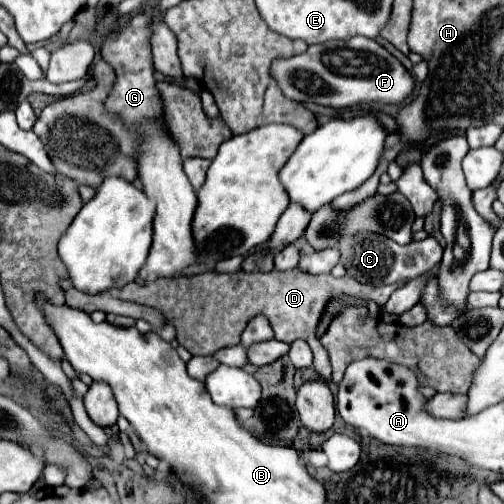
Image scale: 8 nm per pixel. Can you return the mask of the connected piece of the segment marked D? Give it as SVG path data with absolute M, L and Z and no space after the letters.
M238 271L238 273L200 273L194 277L182 277L176 281L166 281L166 279L156 279L150 281L146 285L138 285L138 283L128 283L120 289L110 289L110 293L114 297L120 297L124 301L136 301L136 303L144 303L150 307L160 309L166 317L168 323L176 325L176 341L186 347L192 355L212 355L214 351L222 349L222 347L230 347L240 343L240 335L248 323L250 317L264 313L270 323L272 329L276 333L276 339L284 341L284 343L292 343L294 339L304 339L312 353L314 353L314 369L318 371L318 375L326 381L332 379L332 367L330 367L330 359L328 359L328 351L322 347L322 343L316 337L316 325L320 321L320 315L324 311L324 305L328 303L328 299L332 295L354 295L360 299L372 299L378 305L384 305L390 297L392 291L396 291L402 283L394 283L394 285L384 285L384 287L368 287L368 285L360 285L356 279L352 277L332 277L332 275L310 275L310 273L298 273L298 271L272 271L272 273L246 273L246 271Z

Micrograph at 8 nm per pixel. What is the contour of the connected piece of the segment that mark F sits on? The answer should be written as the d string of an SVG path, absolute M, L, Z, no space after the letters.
M352 37L348 41L326 41L310 45L304 53L290 59L276 59L270 67L282 93L292 101L312 101L328 107L352 105L392 105L404 101L412 89L414 79L402 63L390 55L382 45L366 37Z

